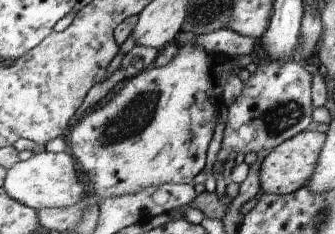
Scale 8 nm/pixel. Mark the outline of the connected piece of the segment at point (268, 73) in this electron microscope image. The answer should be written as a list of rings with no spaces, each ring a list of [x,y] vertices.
[[[296,58],[286,64],[270,62],[260,64],[244,83],[242,93],[227,107],[227,121],[221,148],[215,162],[226,165],[224,173],[216,178],[215,194],[226,200],[226,213],[230,210],[232,199],[226,194],[228,169],[238,152],[270,152],[279,144],[306,131],[312,122],[311,90],[312,73],[309,65]]]

